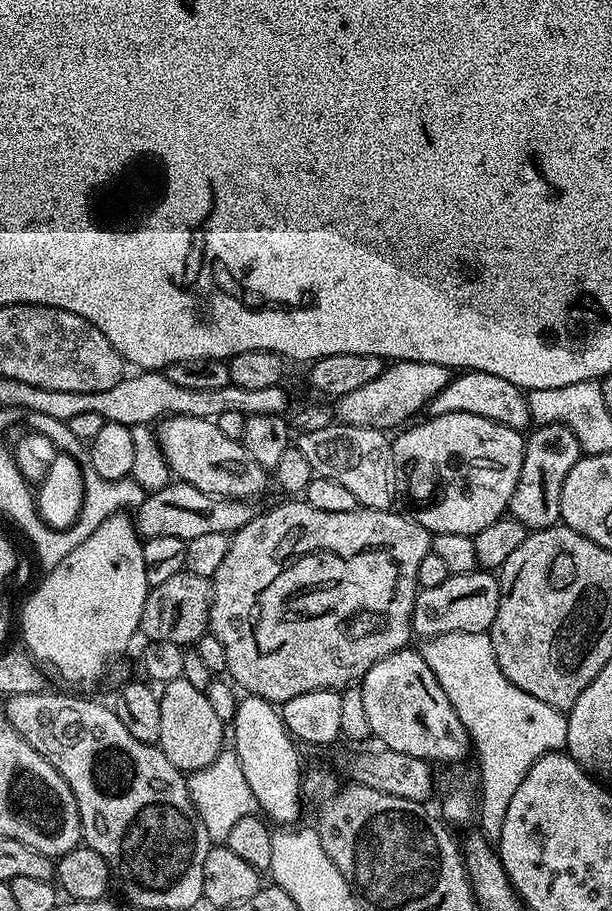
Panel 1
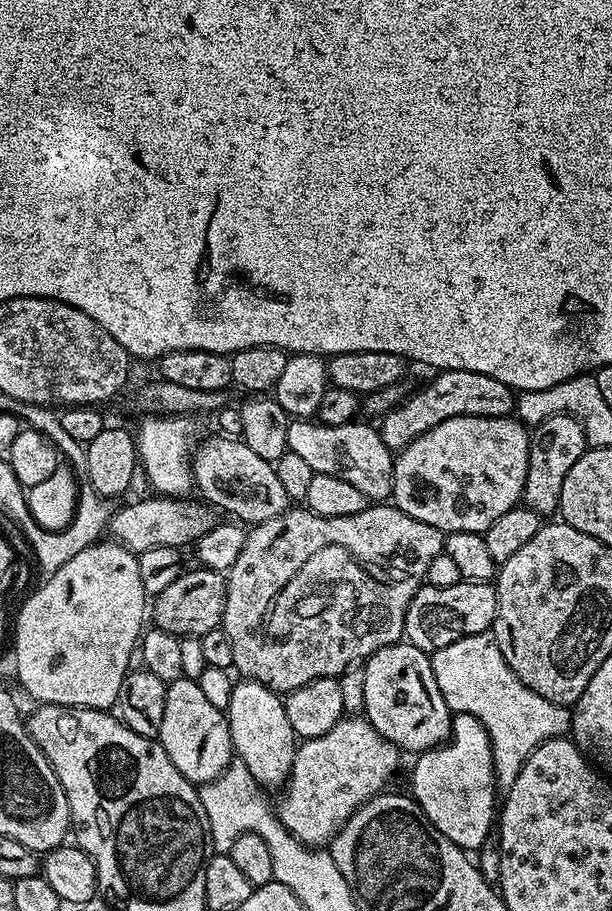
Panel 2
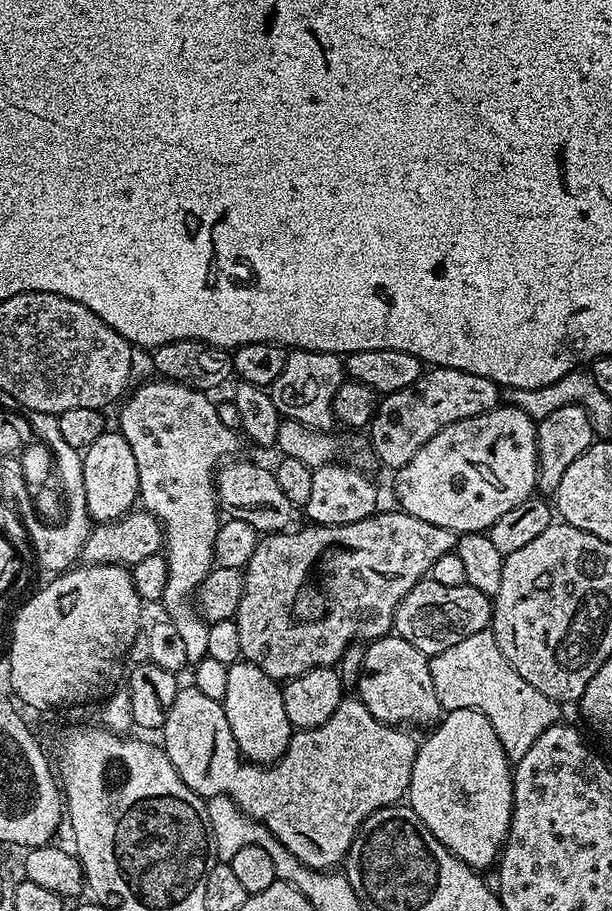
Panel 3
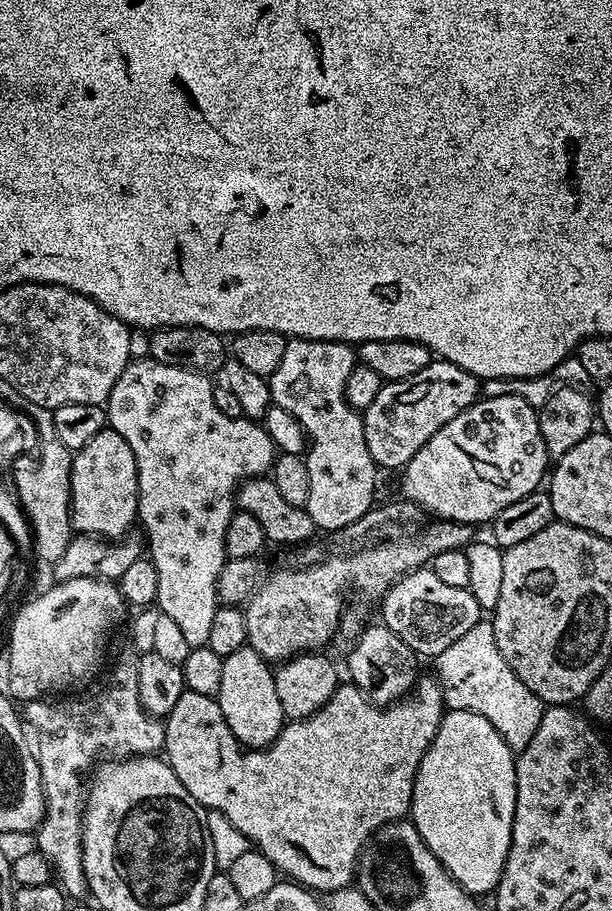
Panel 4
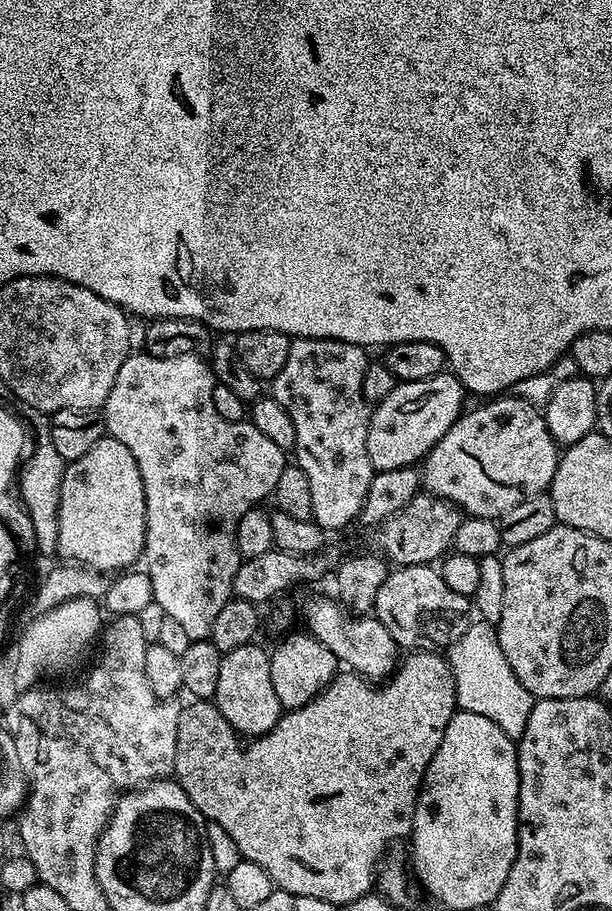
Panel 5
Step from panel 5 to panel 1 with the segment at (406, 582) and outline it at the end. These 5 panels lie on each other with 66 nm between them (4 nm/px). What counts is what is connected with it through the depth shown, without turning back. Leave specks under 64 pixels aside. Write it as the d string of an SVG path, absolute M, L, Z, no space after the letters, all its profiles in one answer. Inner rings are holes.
M477 570L449 575L442 586L420 588L412 611L412 631L417 637L441 636L451 632L488 632L498 614L500 582L491 571Z

